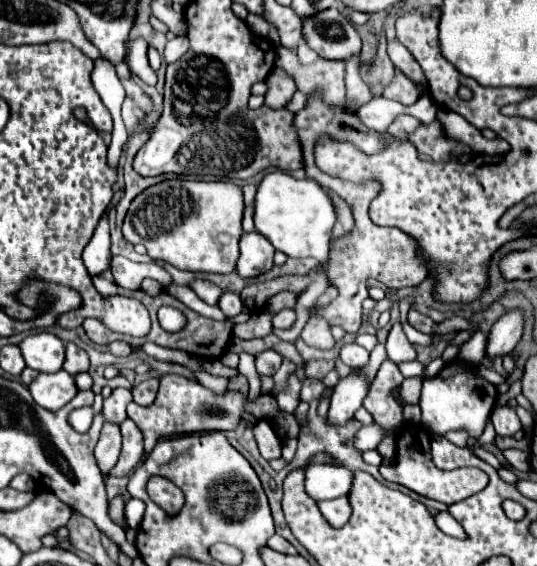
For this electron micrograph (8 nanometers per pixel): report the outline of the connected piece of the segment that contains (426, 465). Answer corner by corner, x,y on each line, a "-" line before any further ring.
414,423
414,429
410,427
402,427
396,435
396,457
392,461
392,467
380,467
380,475
386,481
398,483
408,487
410,491
424,495
428,499
452,505
456,501
462,501
470,495
482,491
488,483
489,478
486,473
475,467
464,467
453,471
440,471
434,463
432,463
432,455
430,455
430,441
432,441
432,433
428,433
428,429
424,429
422,423

